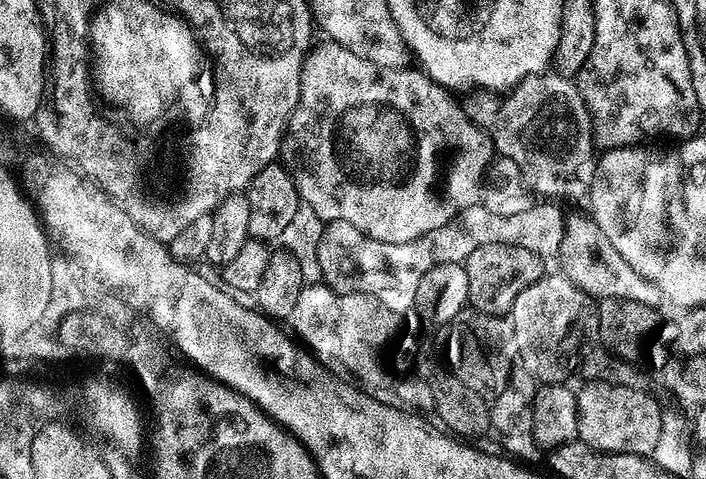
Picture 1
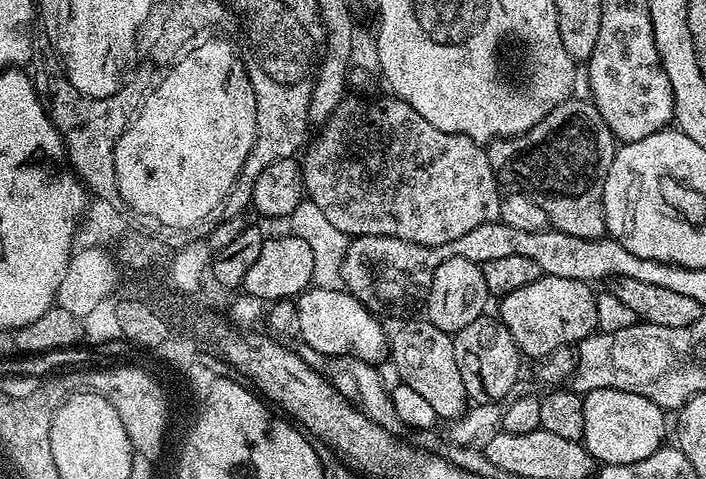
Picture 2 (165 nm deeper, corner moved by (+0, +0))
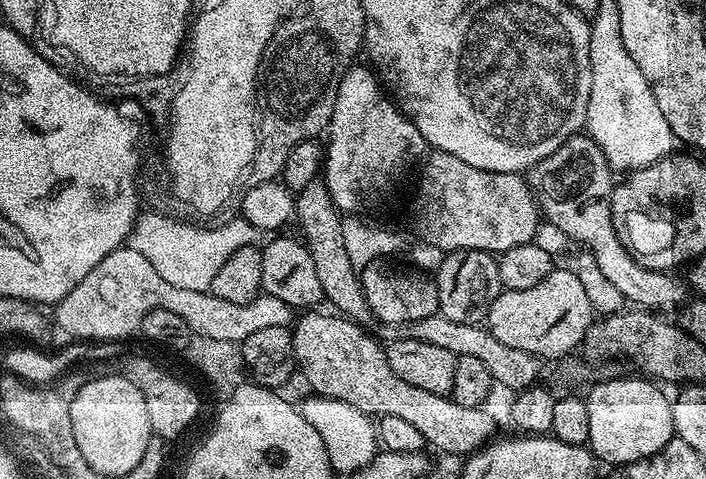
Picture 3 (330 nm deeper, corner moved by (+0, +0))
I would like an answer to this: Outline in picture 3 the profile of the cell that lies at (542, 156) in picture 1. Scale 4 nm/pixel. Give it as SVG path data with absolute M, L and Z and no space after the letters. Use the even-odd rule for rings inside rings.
M577 134L570 137L565 144L558 146L558 150L554 150L554 154L542 158L542 162L538 162L533 168L529 168L526 179L529 188L532 189L532 195L536 197L536 202L540 206L541 217L547 223L558 226L558 230L562 230L562 234L566 234L573 245L580 244L576 246L583 246L587 251L592 252L594 262L598 262L602 274L606 274L606 279L615 288L622 290L625 301L629 305L640 310L662 310L660 308L676 310L685 303L686 284L683 279L675 280L672 277L675 275L669 274L667 271L642 266L632 256L628 255L627 248L618 238L618 234L612 225L612 202L610 199L614 187L614 173L609 168L602 150L592 141L591 136Z

